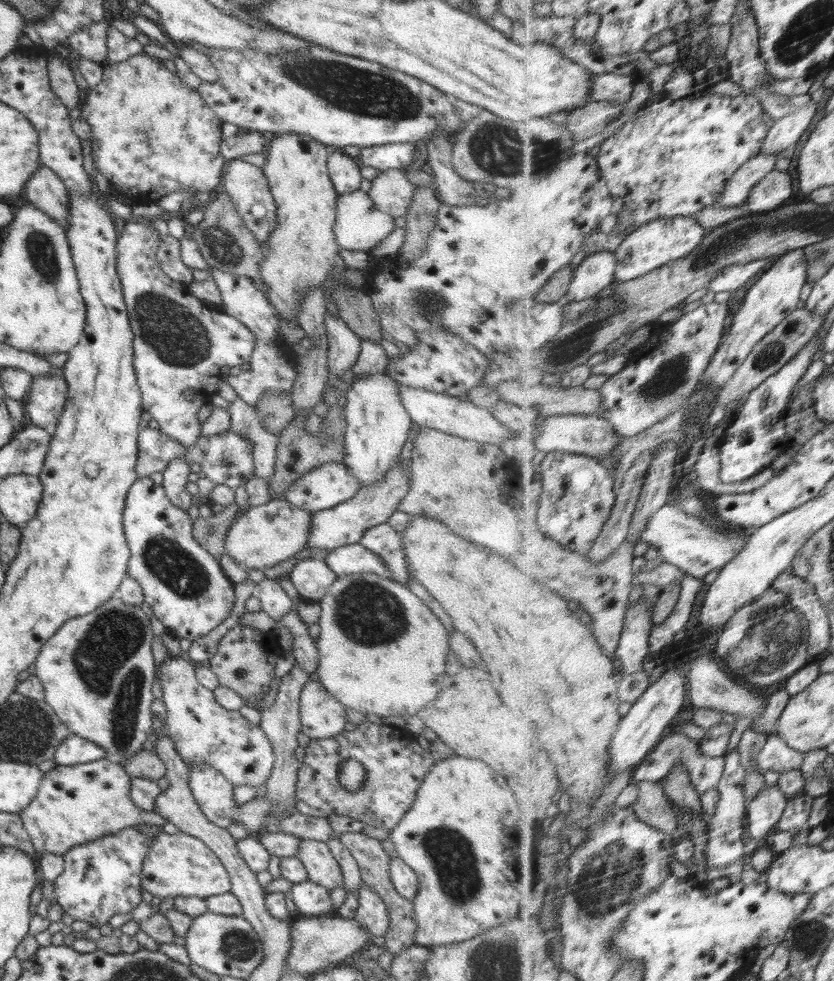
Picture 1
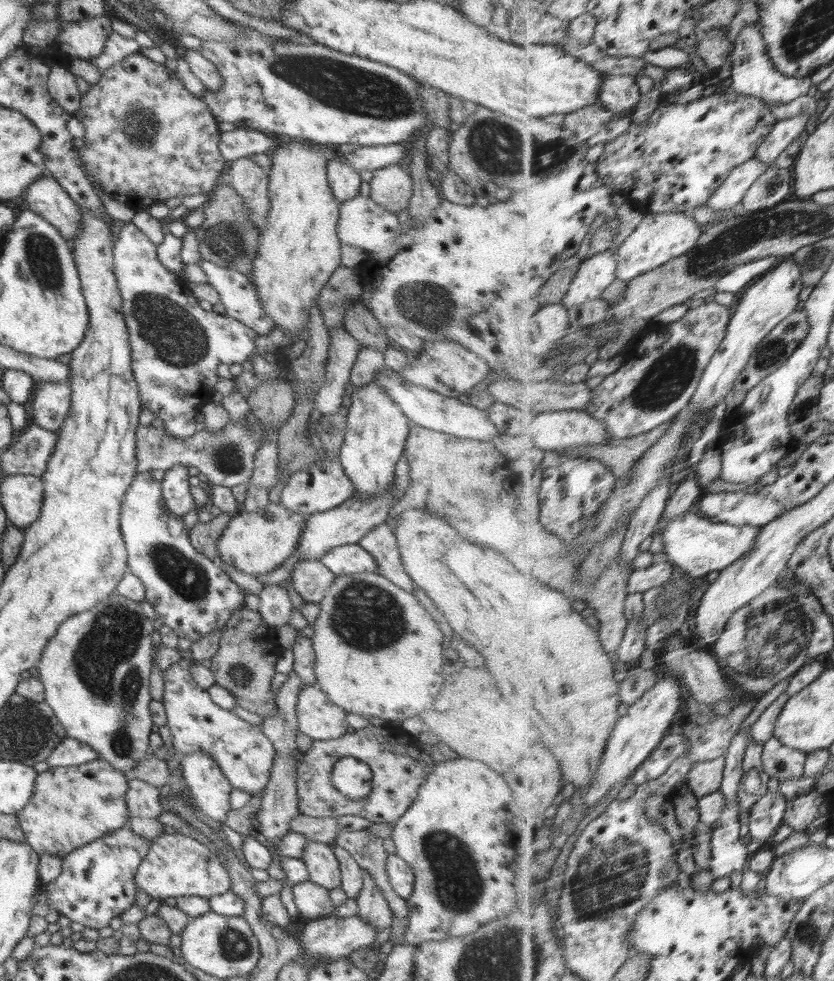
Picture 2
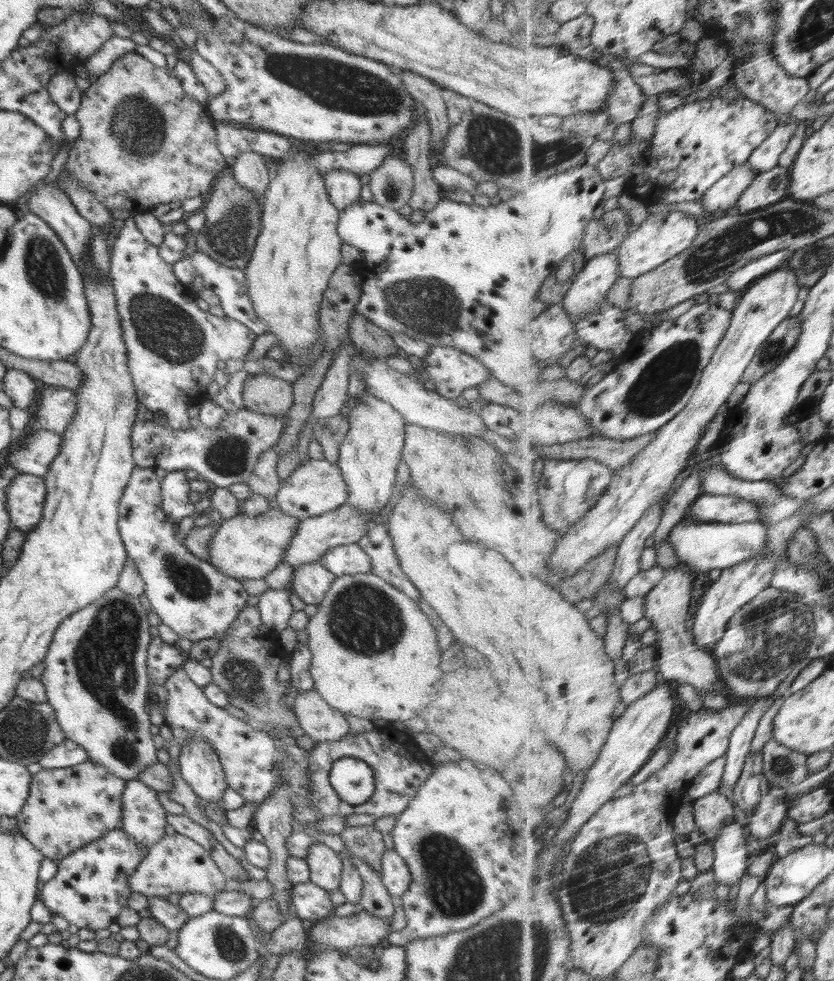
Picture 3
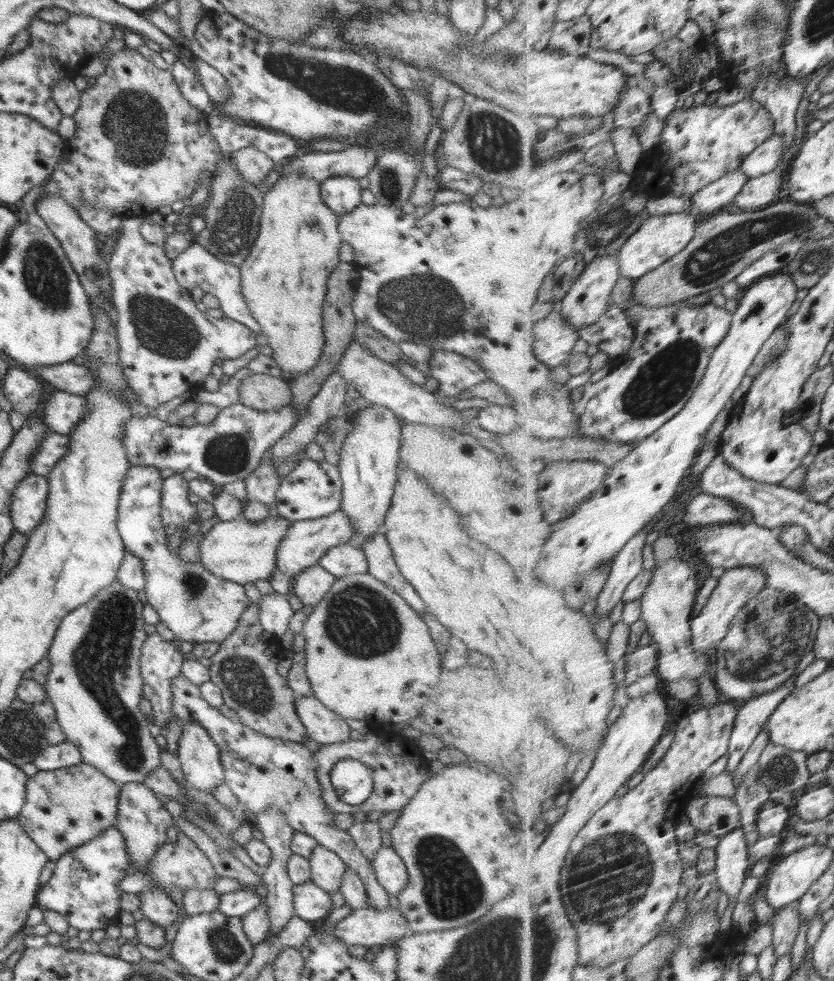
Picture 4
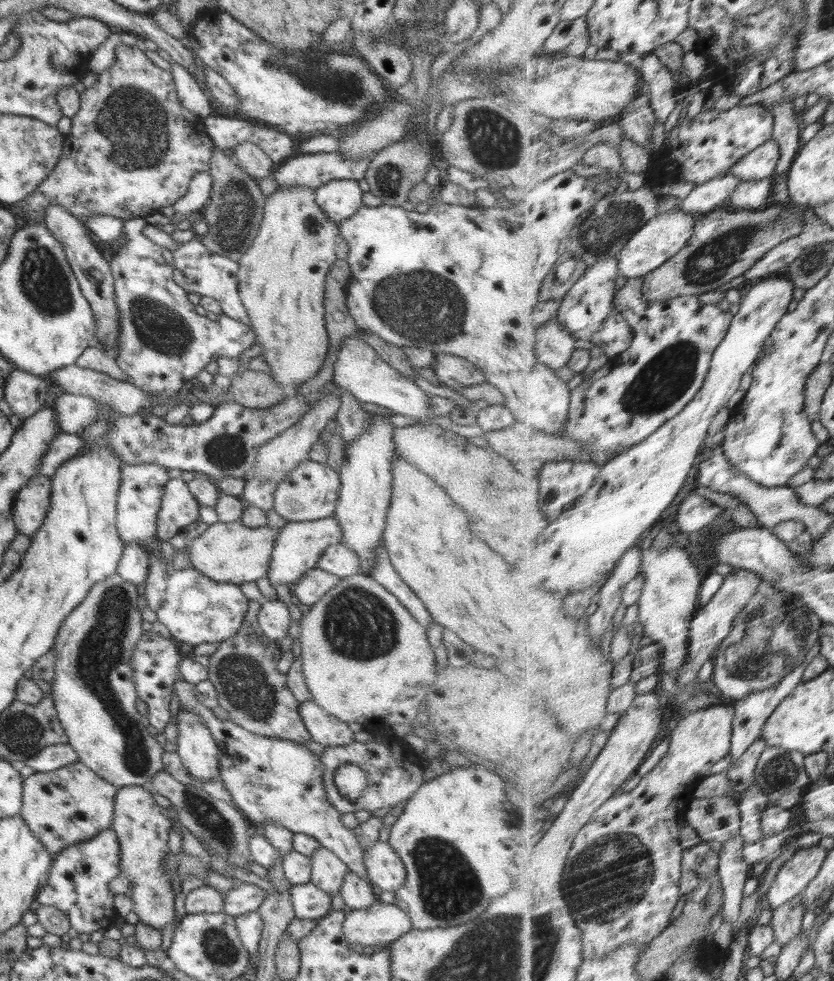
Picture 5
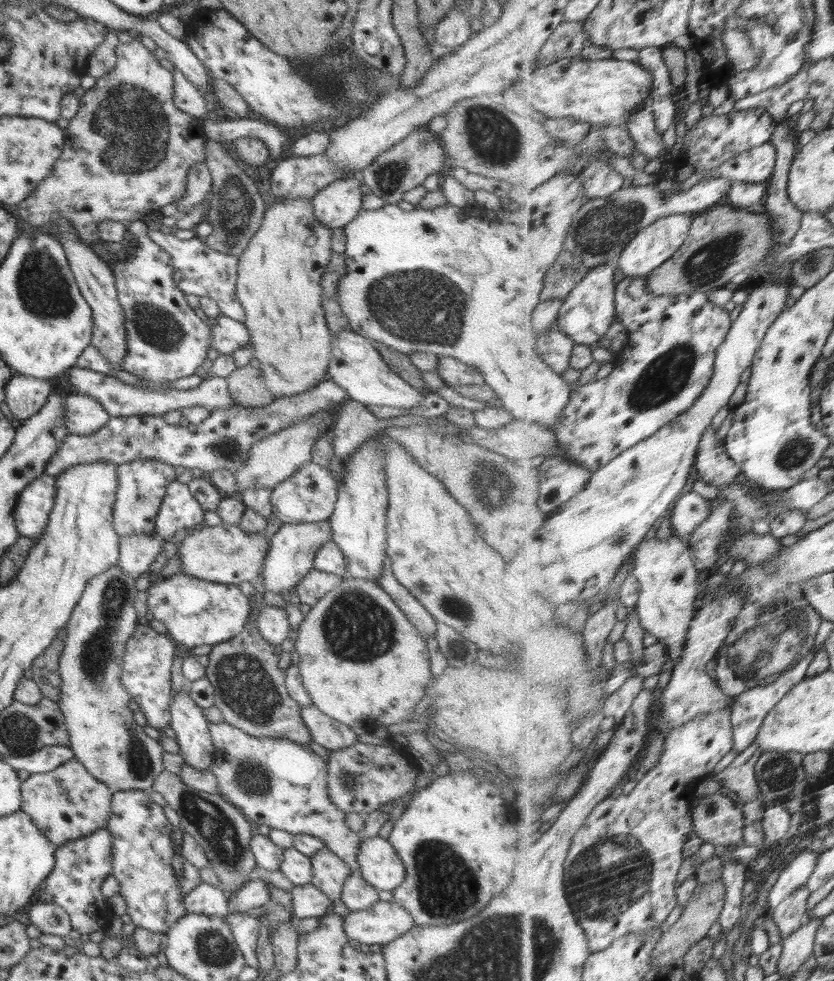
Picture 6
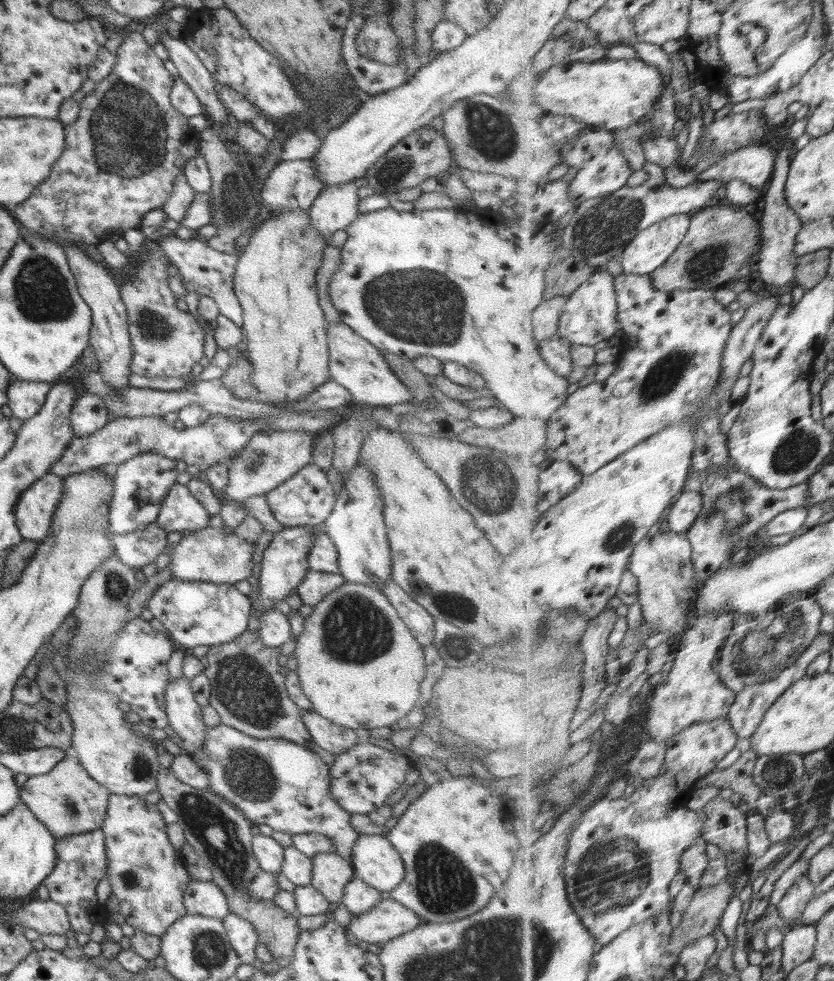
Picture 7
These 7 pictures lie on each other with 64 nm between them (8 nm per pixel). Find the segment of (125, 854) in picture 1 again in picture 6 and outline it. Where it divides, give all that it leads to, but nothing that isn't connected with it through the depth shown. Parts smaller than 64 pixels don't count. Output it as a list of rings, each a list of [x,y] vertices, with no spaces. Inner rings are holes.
[[[108,829],[69,840],[55,850],[55,866],[46,877],[46,888],[41,891],[40,902],[54,902],[61,906],[69,916],[71,927],[81,934],[92,934],[103,930],[107,932],[115,916],[108,899],[101,891],[102,883],[112,875],[112,837]]]

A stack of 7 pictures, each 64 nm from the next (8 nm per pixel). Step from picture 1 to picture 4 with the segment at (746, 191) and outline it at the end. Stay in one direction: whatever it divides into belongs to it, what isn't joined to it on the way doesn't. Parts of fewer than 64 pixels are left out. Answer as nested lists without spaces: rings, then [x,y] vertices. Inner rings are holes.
[[[738,169],[730,172],[730,174],[724,176],[724,179],[710,184],[710,186],[704,188],[704,191],[699,191],[696,197],[691,198],[693,202],[691,212],[694,214],[715,214],[724,210],[728,204],[732,205],[751,180],[748,174],[740,171]]]

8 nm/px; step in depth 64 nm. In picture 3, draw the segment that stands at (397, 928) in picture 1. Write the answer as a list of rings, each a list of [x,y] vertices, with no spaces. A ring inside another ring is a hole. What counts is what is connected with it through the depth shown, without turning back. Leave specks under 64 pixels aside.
[[[372,825],[346,827],[340,834],[350,854],[370,864],[380,874],[380,864],[385,851],[383,834]]]

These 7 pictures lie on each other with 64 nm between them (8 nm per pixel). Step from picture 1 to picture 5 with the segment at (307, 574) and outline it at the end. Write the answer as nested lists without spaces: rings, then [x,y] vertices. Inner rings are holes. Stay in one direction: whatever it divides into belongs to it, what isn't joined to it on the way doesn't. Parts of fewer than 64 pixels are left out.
[[[314,567],[307,570],[291,586],[293,596],[298,597],[302,605],[312,607],[318,603],[334,586],[339,583],[340,578],[334,576],[321,568]]]

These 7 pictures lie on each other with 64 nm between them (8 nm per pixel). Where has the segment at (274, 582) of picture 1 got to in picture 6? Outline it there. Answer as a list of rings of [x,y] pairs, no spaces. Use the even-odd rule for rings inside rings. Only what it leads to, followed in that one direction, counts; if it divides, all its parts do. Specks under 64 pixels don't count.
[[[265,604],[256,616],[256,626],[262,638],[273,645],[280,645],[292,632],[285,610]]]

